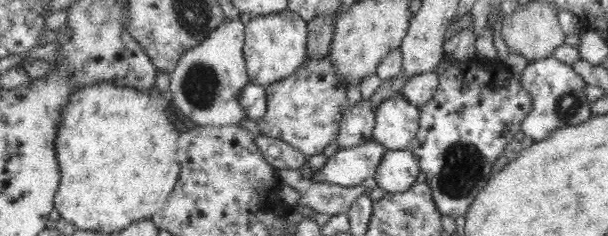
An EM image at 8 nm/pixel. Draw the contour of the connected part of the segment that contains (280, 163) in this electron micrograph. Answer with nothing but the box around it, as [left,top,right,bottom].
[254,133,307,170]

